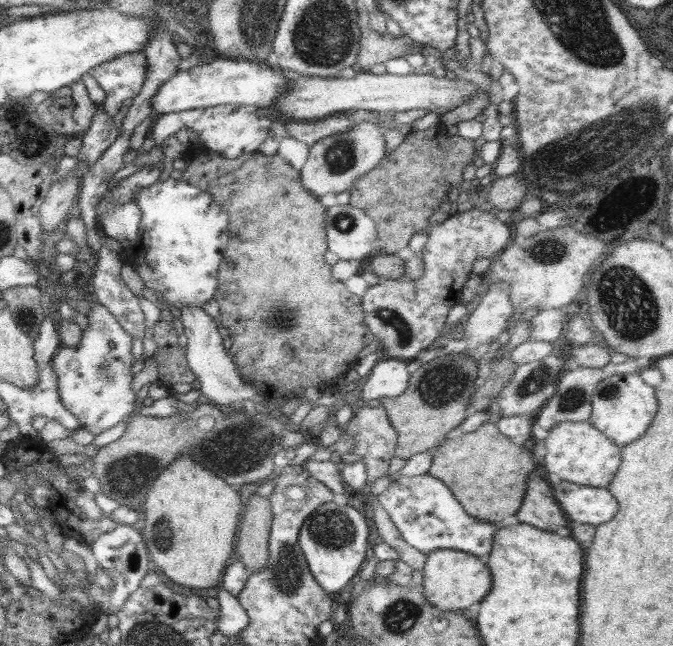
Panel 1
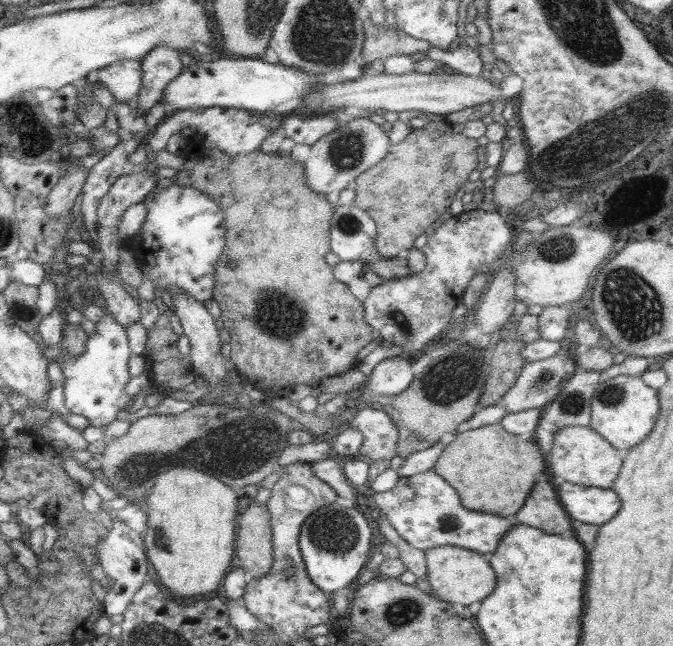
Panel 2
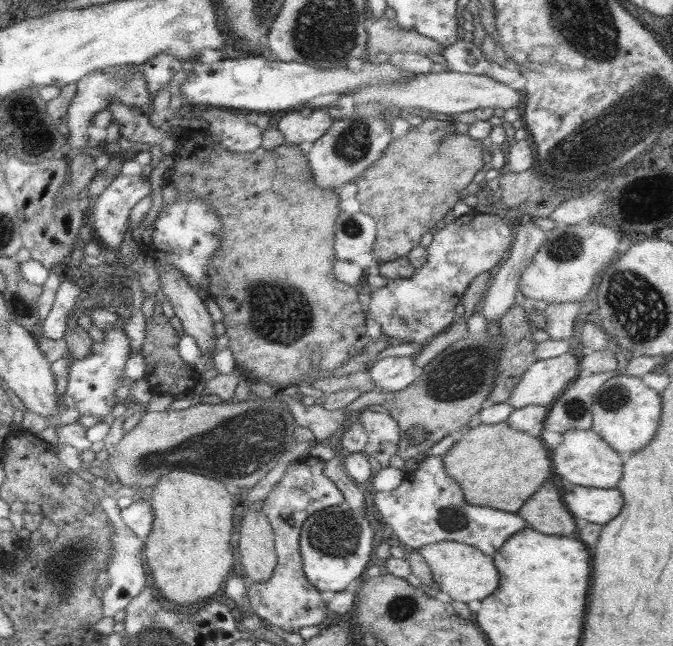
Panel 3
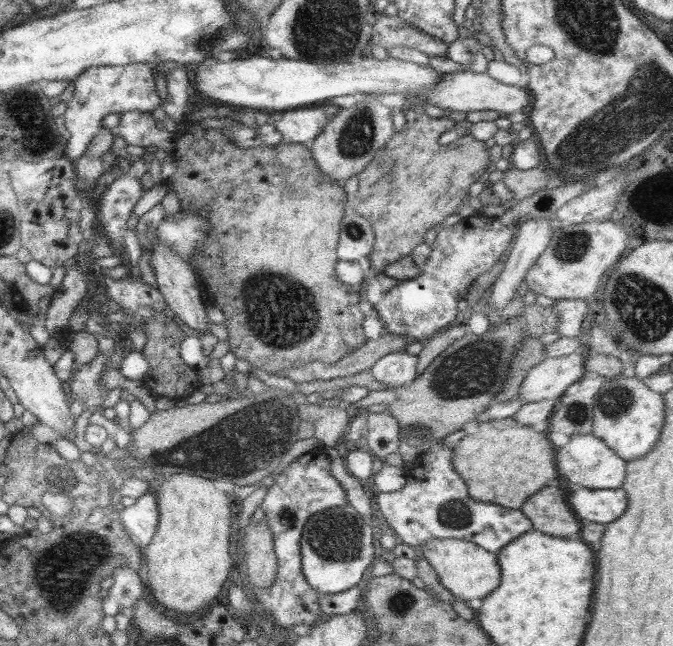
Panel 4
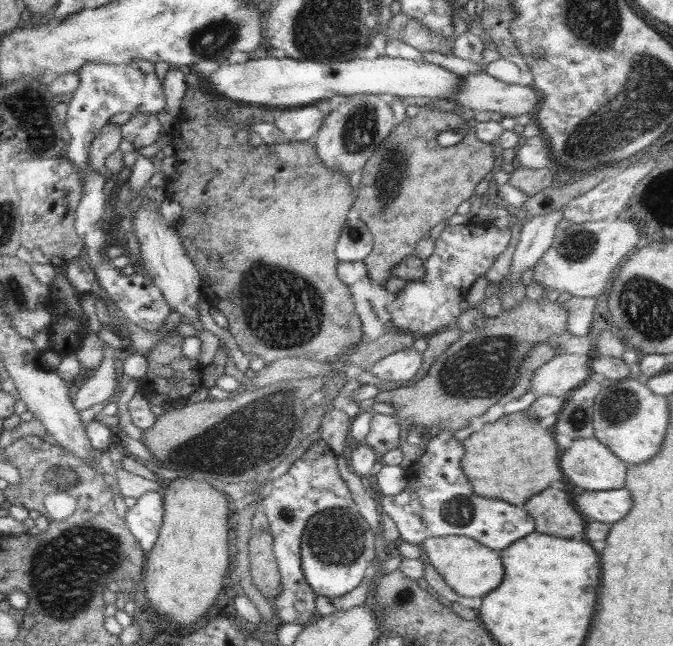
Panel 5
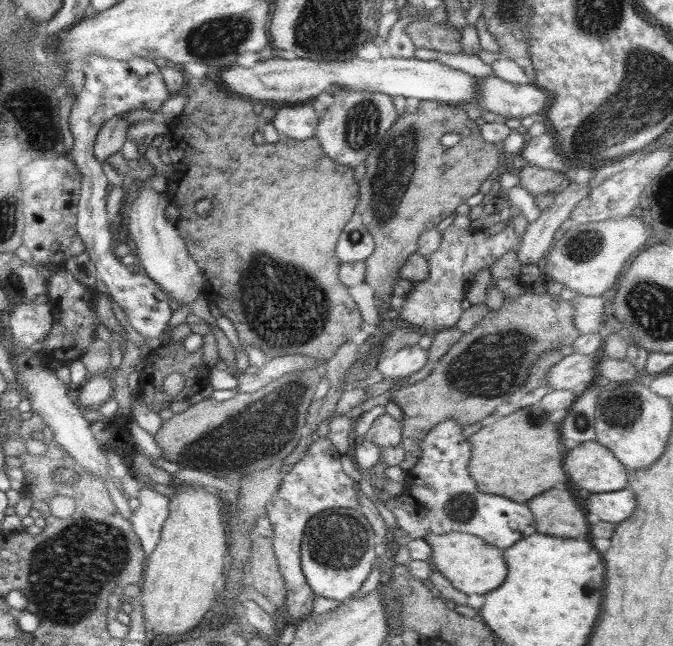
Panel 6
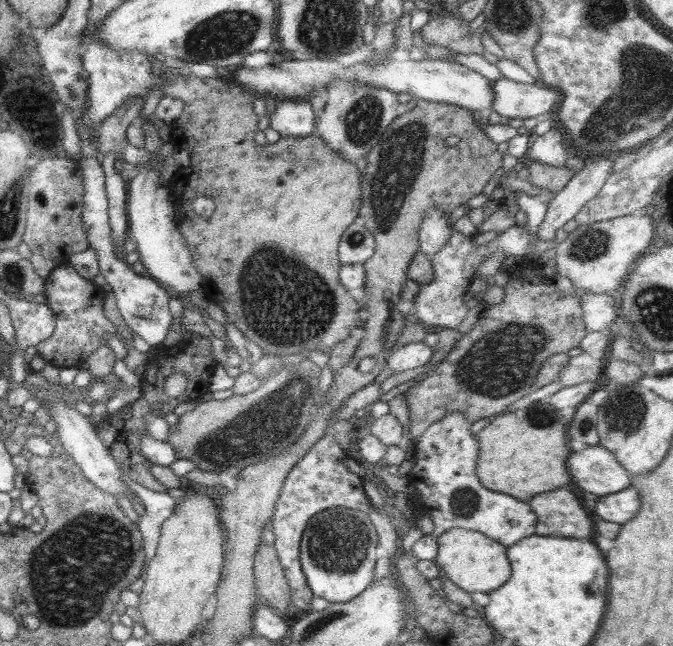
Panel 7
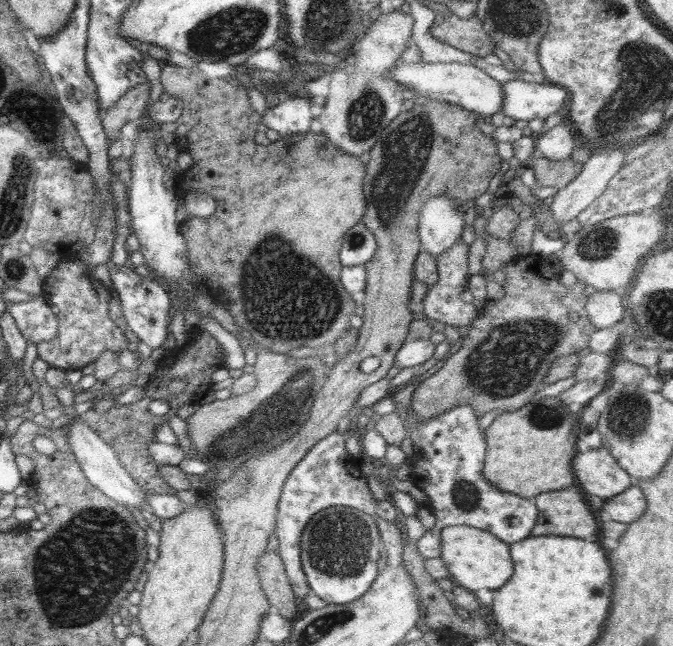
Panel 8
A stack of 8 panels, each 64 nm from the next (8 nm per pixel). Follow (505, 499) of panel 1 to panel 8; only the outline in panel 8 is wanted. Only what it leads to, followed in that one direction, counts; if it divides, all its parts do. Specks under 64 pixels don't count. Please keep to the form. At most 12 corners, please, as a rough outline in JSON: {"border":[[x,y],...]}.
{"border":[[536,396],[484,430],[484,477],[526,498],[576,485],[576,420]]}

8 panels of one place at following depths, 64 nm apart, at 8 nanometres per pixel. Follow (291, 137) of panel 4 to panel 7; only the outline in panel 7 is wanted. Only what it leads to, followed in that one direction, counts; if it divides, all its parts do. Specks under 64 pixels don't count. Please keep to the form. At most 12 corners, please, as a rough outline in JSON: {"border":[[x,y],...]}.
{"border":[[309,99],[282,100],[269,127],[282,137],[315,133]]}

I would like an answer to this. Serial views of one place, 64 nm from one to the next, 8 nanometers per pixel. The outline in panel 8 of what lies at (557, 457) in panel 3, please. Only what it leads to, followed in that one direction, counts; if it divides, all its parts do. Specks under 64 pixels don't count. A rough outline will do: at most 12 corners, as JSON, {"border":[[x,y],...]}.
{"border":[[603,447],[577,452],[576,484],[603,500],[633,477]]}

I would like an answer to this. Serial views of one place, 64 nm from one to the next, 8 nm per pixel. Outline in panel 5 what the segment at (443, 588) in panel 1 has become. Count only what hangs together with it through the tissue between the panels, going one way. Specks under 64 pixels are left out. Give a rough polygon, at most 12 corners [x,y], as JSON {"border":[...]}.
{"border":[[462,535],[420,544],[452,590],[481,597],[504,578],[500,551]]}

